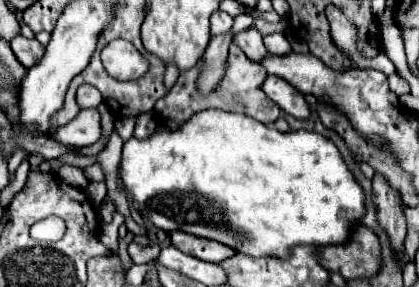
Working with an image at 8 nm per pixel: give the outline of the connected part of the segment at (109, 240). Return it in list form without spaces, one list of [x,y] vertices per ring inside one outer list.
[[[115,212],[113,214],[113,220],[111,223],[103,225],[98,235],[99,240],[109,249],[111,252],[116,252],[119,248],[119,236],[118,228],[124,223],[124,217]]]

